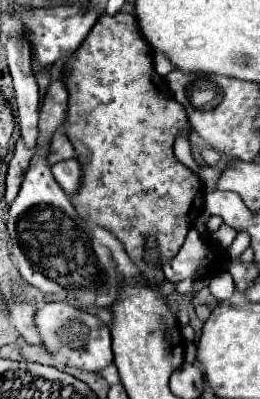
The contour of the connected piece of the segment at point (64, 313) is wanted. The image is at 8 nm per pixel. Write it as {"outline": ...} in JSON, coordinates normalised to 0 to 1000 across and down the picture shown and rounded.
{"outline":[[[185,757],[154,777],[138,777],[131,807],[177,877],[200,887],[238,882],[269,917],[331,927],[331,932],[385,932],[392,922],[431,912],[423,827],[377,792],[262,757]]]}

